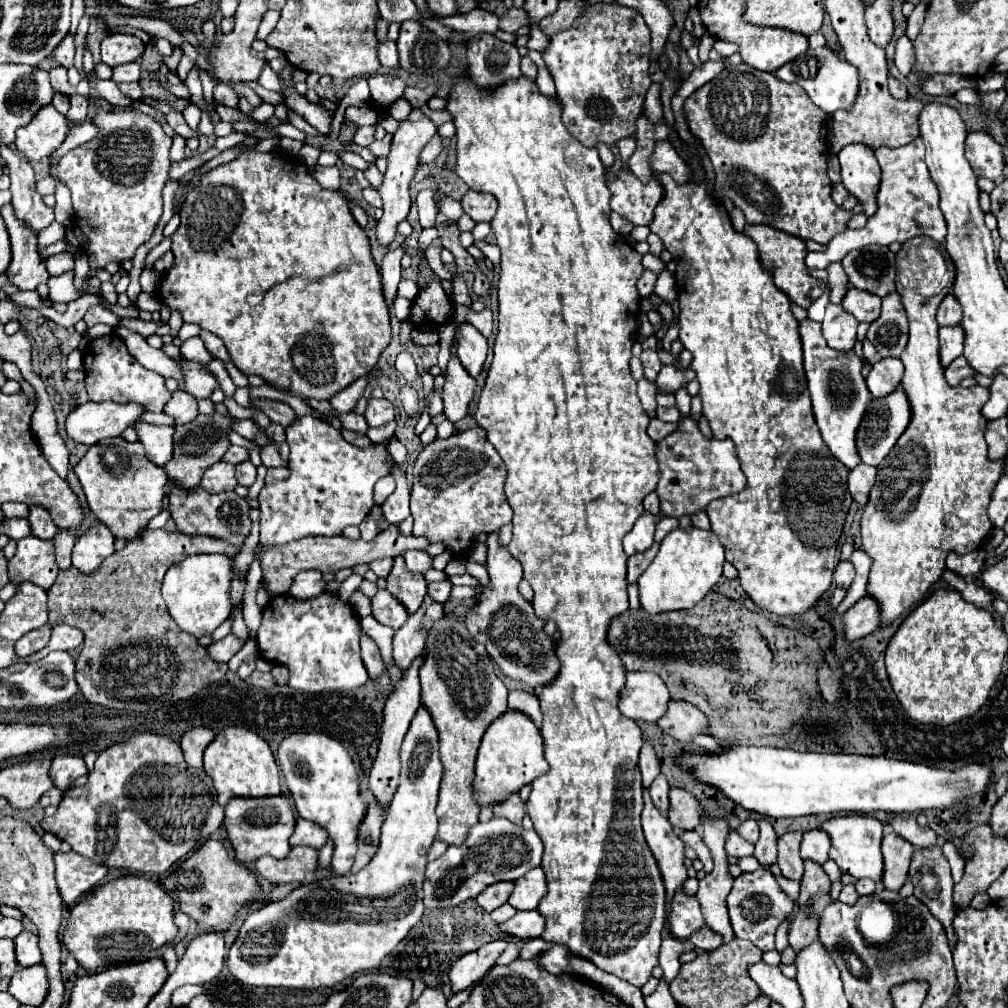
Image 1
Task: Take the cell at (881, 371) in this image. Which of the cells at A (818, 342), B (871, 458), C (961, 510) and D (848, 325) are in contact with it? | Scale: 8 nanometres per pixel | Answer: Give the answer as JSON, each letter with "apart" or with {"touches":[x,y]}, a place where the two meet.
{"A":{"touches":[868,388]},"B":{"touches":[888,394]},"C":{"touches":[903,371]},"D":"apart"}

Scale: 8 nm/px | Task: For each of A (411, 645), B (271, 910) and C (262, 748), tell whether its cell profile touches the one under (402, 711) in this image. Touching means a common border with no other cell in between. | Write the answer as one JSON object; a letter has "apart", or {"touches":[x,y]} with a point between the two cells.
{"A":{"touches":[413,660]},"B":{"touches":[399,756]},"C":"apart"}

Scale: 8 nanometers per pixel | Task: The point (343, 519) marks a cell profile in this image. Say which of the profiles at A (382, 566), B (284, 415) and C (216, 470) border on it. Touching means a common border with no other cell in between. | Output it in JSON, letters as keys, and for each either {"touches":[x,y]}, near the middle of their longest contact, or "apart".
{"A":"apart","B":{"touches":[292,422]},"C":"apart"}

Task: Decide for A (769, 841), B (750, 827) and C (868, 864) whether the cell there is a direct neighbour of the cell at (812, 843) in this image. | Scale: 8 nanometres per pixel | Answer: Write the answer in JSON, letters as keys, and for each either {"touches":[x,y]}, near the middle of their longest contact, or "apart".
{"A":"apart","B":"apart","C":{"touches":[829,838]}}

